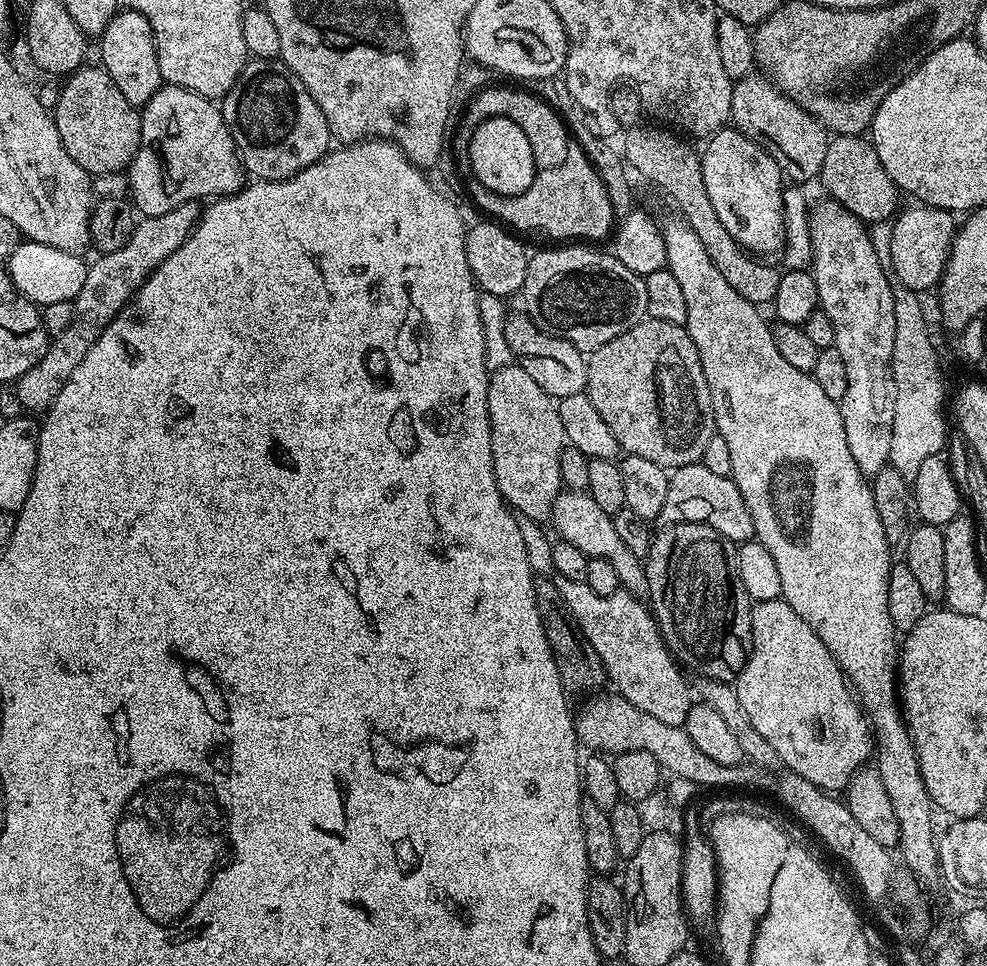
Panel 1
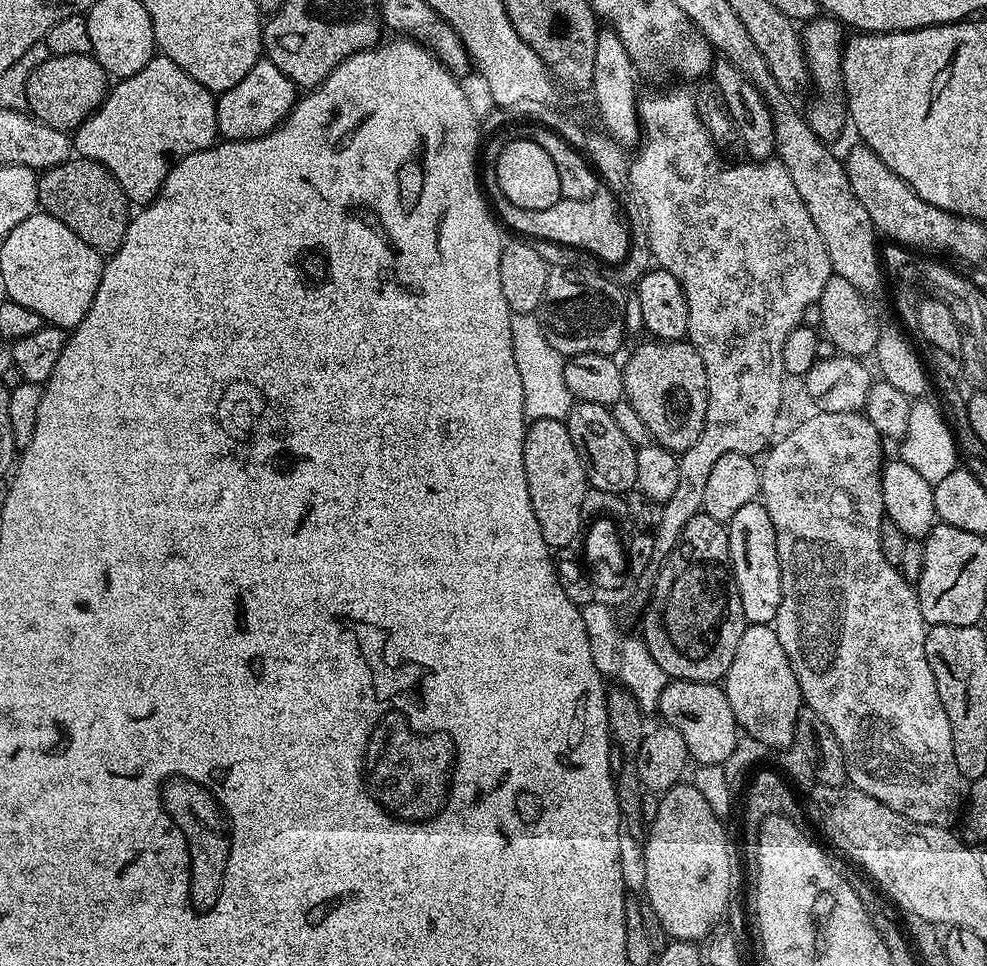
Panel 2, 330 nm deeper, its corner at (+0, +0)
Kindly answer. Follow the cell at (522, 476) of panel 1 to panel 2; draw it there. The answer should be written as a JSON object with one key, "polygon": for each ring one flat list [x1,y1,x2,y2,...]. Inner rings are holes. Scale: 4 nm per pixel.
{"polygon":[[534,420,527,425,524,434,524,465,526,486,530,490,530,506,534,506,534,518,538,518,542,538,553,550,568,548,575,540,577,543,586,520,582,515,582,498,588,493,590,485,565,421]]}

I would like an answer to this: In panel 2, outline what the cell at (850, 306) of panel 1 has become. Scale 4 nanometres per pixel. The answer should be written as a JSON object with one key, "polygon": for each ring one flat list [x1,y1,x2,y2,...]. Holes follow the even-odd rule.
{"polygon":[[816,410,813,413,813,416,806,417,797,428,790,429,788,436,782,437,780,441,777,439,767,449,763,457,764,464,762,460,760,468,759,499,770,514,770,522,774,522,774,534,778,542,778,566,782,570,782,602,778,606,778,614,774,621,778,642,782,642,782,650,786,650,786,658,796,671,803,703,812,708,814,714,822,718,822,722,826,722,826,726,842,746,851,787,870,794,870,798,878,798,878,802,890,806,890,810,908,820,913,820,916,824,948,826,955,816,957,819,965,803,966,781,958,770,958,762,954,762,954,738,950,734,950,718,946,718,946,710,938,698,938,686,934,686,934,670,930,670,930,662,926,658,924,645,926,625,922,618,920,599,916,596,915,587,900,573,899,567,886,562,882,554,882,542,878,542,880,527,886,519,880,485,882,437,879,430,860,412]]}

